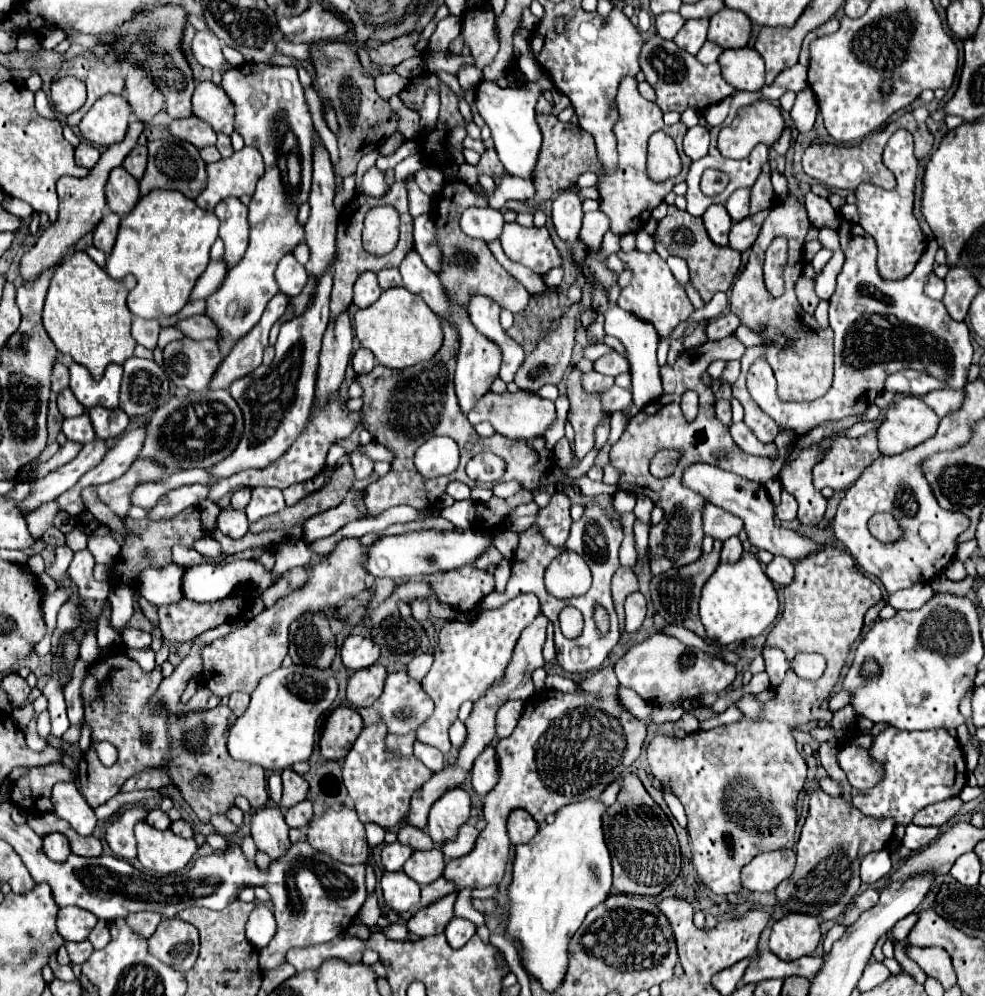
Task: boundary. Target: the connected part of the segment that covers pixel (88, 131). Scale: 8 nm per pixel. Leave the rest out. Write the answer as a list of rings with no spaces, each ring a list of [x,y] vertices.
[[[103,95],[79,123],[81,135],[95,145],[119,143],[129,127],[131,107],[121,95]]]

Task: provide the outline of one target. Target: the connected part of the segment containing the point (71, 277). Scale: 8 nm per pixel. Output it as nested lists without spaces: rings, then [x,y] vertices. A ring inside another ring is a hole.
[[[75,251],[55,267],[43,309],[43,327],[57,351],[71,355],[75,363],[87,367],[95,381],[103,377],[109,363],[123,365],[123,361],[133,357],[137,343],[131,337],[133,315],[129,313],[125,299],[135,283],[137,281],[131,275],[121,281],[111,279],[85,251]]]

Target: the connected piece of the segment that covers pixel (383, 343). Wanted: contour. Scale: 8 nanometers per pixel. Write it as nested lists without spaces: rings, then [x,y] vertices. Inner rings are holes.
[[[393,287],[381,293],[381,297],[367,309],[355,313],[355,337],[365,349],[371,349],[377,361],[389,369],[407,369],[415,363],[431,359],[443,343],[441,319],[427,307],[427,303],[409,293],[405,287]]]

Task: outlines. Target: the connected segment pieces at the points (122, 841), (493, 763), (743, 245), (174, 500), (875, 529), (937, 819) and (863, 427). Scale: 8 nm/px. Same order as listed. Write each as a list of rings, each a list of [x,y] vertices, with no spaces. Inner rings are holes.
[[[131,805],[125,813],[121,813],[121,815],[107,827],[105,841],[109,843],[111,851],[113,851],[117,857],[123,857],[123,859],[129,859],[129,861],[137,857],[133,827],[135,827],[135,823],[143,821],[149,811],[151,811],[151,809],[145,809],[143,805]]]
[[[485,747],[485,751],[475,759],[473,769],[471,769],[471,781],[473,789],[479,795],[487,795],[499,779],[499,763],[497,763],[497,753],[495,747]]]
[[[759,211],[757,215],[751,215],[739,223],[733,223],[731,233],[729,233],[729,247],[739,253],[745,253],[755,243],[759,229],[767,215],[769,215],[769,211]]]
[[[193,483],[193,485],[183,485],[179,489],[173,489],[165,493],[159,503],[147,513],[147,519],[159,521],[159,519],[171,519],[185,511],[187,507],[197,507],[203,499],[207,499],[207,487],[209,483]]]
[[[877,513],[869,521],[869,531],[873,533],[875,539],[881,539],[885,543],[895,543],[903,537],[903,531],[895,517],[891,513]]]
[[[951,797],[945,799],[941,803],[933,803],[931,807],[925,807],[923,811],[919,811],[913,819],[915,825],[943,825],[947,823],[953,815],[957,815],[957,811],[961,809],[963,801],[959,797]]]
[[[876,420],[863,423],[856,423],[851,428],[846,430],[846,435],[847,437],[855,438],[865,434],[864,432],[877,431],[877,429],[878,423]]]

